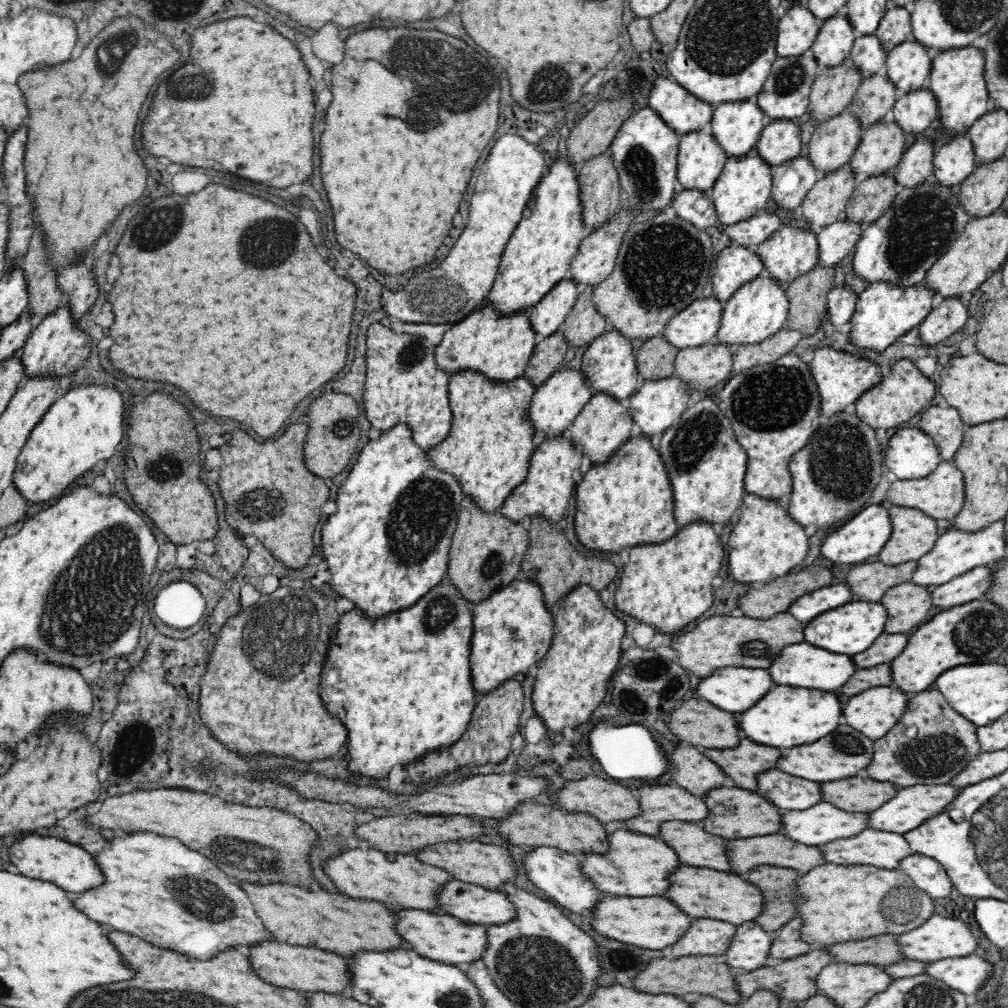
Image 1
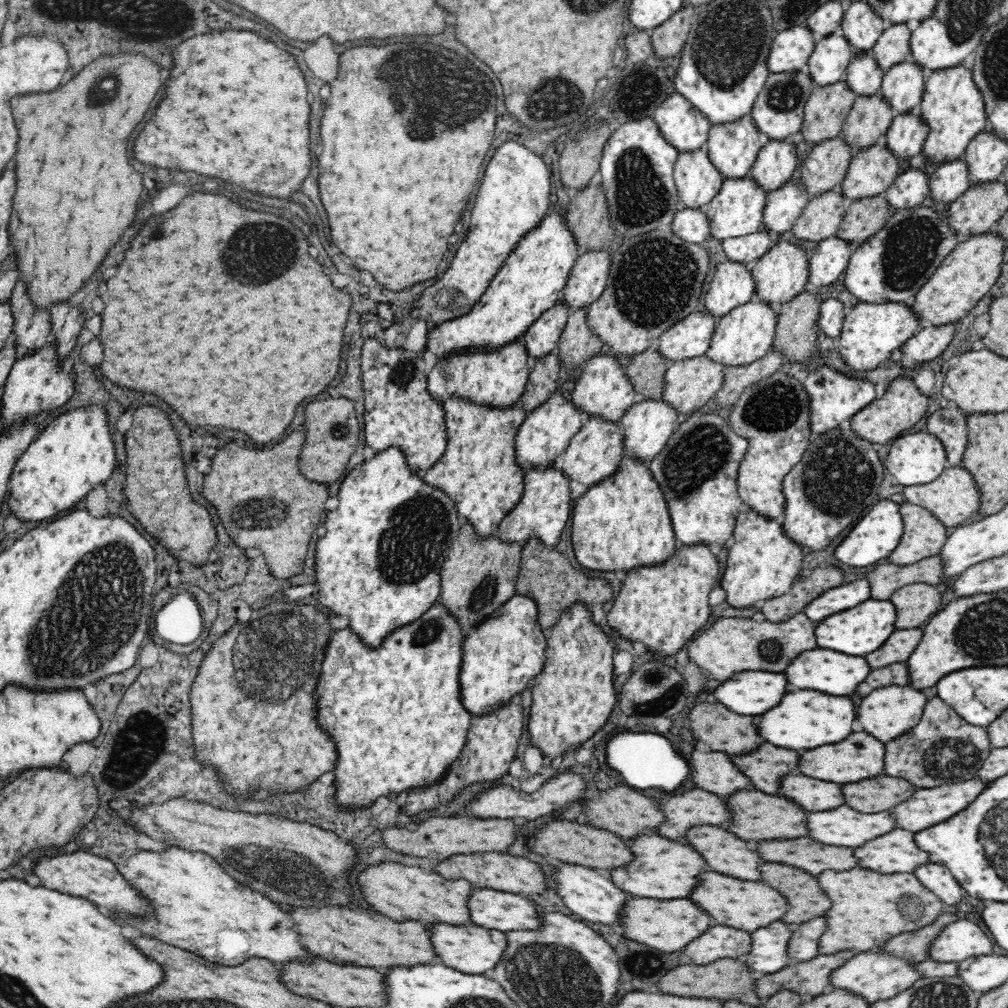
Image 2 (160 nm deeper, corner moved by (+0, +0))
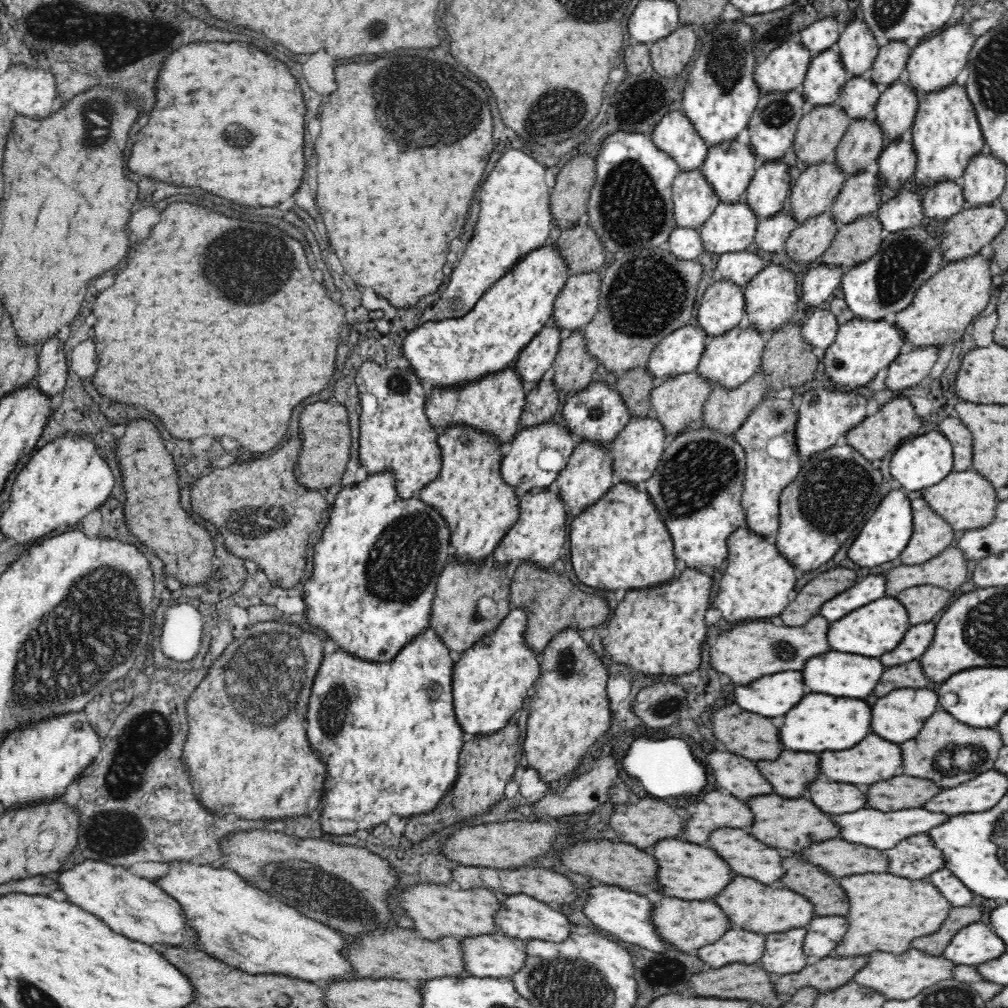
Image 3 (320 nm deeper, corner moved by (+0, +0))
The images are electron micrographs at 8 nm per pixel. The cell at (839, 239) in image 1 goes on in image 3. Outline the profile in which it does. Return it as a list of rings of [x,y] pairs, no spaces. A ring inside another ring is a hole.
[[[818,266],[808,270],[801,283],[800,299],[809,310],[814,310],[828,300],[828,297],[841,283],[845,273],[841,268]]]

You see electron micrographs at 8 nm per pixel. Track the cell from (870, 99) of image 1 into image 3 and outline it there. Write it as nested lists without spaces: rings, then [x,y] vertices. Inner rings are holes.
[[[873,119],[852,121],[836,148],[834,164],[846,177],[866,172],[872,162],[879,160],[885,146],[885,137]]]

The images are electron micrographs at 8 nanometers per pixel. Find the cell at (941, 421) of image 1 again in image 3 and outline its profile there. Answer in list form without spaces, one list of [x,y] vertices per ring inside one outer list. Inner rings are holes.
[[[949,417],[939,425],[948,440],[953,444],[953,467],[956,472],[972,469],[973,440],[972,433],[962,424],[959,418]]]

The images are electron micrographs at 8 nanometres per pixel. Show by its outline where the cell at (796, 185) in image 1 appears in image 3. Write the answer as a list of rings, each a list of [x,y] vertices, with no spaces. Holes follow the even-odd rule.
[[[788,208],[780,211],[771,219],[758,222],[752,249],[764,254],[776,254],[786,249],[785,244],[791,232],[796,228],[796,221],[788,213]]]

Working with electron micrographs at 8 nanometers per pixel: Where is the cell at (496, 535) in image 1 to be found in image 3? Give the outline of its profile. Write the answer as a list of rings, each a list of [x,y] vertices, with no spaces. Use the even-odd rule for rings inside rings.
[[[450,559],[442,569],[437,580],[429,628],[434,630],[455,660],[496,632],[496,628],[511,612],[512,605],[508,601],[510,586],[511,567],[500,567],[492,560],[482,562],[477,567],[466,567]]]

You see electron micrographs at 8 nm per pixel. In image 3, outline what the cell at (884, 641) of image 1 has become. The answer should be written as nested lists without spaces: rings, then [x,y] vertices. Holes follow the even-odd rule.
[[[934,622],[912,626],[912,628],[906,632],[904,640],[900,642],[900,646],[880,658],[882,664],[886,664],[886,666],[896,666],[896,664],[906,664],[906,662],[910,662],[910,660],[920,658],[920,656],[928,650],[928,646],[932,644],[934,632],[936,632],[936,624],[934,624]]]

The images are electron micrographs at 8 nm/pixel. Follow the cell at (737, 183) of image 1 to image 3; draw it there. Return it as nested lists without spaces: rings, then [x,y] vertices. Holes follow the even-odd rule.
[[[722,202],[699,230],[704,259],[712,254],[720,256],[752,248],[757,226],[758,219],[745,202]]]

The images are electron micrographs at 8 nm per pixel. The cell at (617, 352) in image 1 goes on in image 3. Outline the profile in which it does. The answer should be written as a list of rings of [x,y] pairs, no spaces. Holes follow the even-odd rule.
[[[595,378],[586,389],[571,397],[568,397],[563,406],[562,418],[564,427],[576,442],[590,441],[592,445],[598,445],[602,449],[608,447],[632,419],[618,391],[607,383],[596,381]]]

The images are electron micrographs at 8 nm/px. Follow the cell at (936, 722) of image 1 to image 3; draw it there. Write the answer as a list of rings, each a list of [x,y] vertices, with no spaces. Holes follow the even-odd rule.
[[[934,712],[914,740],[902,744],[904,774],[936,780],[946,789],[976,778],[981,772],[994,769],[999,750],[1004,746],[998,728],[974,728],[960,724],[948,712]]]

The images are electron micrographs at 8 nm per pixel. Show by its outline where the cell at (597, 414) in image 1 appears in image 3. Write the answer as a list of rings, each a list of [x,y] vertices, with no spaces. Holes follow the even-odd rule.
[[[590,441],[578,442],[574,447],[566,468],[556,479],[558,497],[564,503],[565,508],[570,510],[586,510],[597,503],[614,485],[615,476],[612,472],[612,462],[608,460],[610,446],[598,447]]]

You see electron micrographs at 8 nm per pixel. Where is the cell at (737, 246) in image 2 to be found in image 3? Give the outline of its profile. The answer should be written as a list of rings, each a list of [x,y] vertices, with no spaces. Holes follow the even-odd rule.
[[[750,248],[746,251],[720,255],[720,260],[712,272],[716,281],[730,281],[744,292],[747,284],[764,270],[766,264],[766,260],[763,260],[756,250]]]

